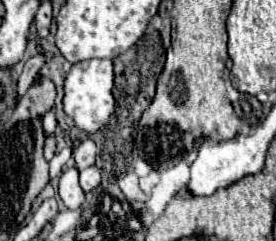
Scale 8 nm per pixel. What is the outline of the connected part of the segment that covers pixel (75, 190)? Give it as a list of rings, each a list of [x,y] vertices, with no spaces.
[[[74,166],[68,168],[60,176],[58,192],[60,192],[60,198],[62,198],[62,202],[66,204],[68,210],[78,210],[84,204],[84,192],[82,192],[82,188],[78,184],[78,170]]]

